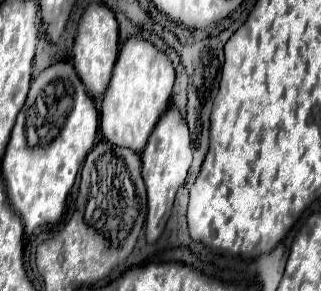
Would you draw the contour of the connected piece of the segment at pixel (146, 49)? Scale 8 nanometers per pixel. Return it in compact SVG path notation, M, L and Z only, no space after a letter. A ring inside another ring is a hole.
M131 37L119 53L111 83L103 97L101 105L103 137L117 147L127 147L133 149L135 153L141 153L147 145L147 139L155 123L169 107L173 81L175 81L175 69L169 57L163 51L159 51L153 43Z

